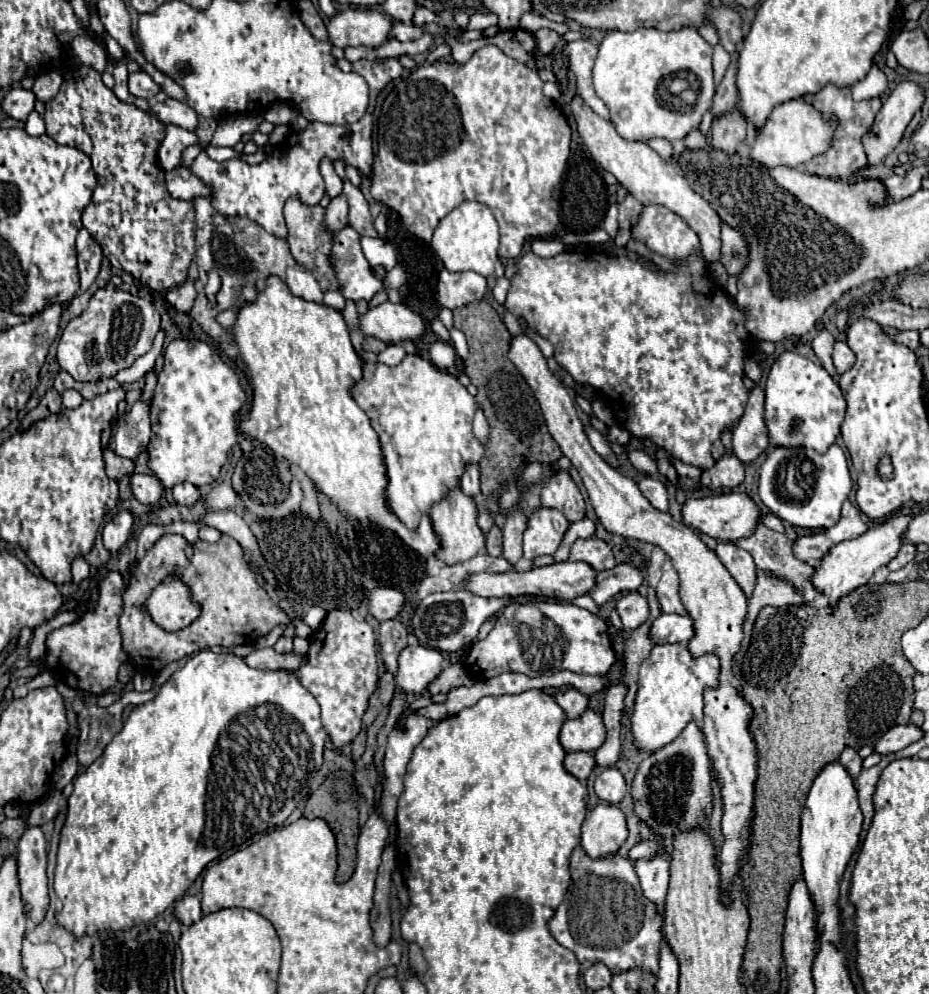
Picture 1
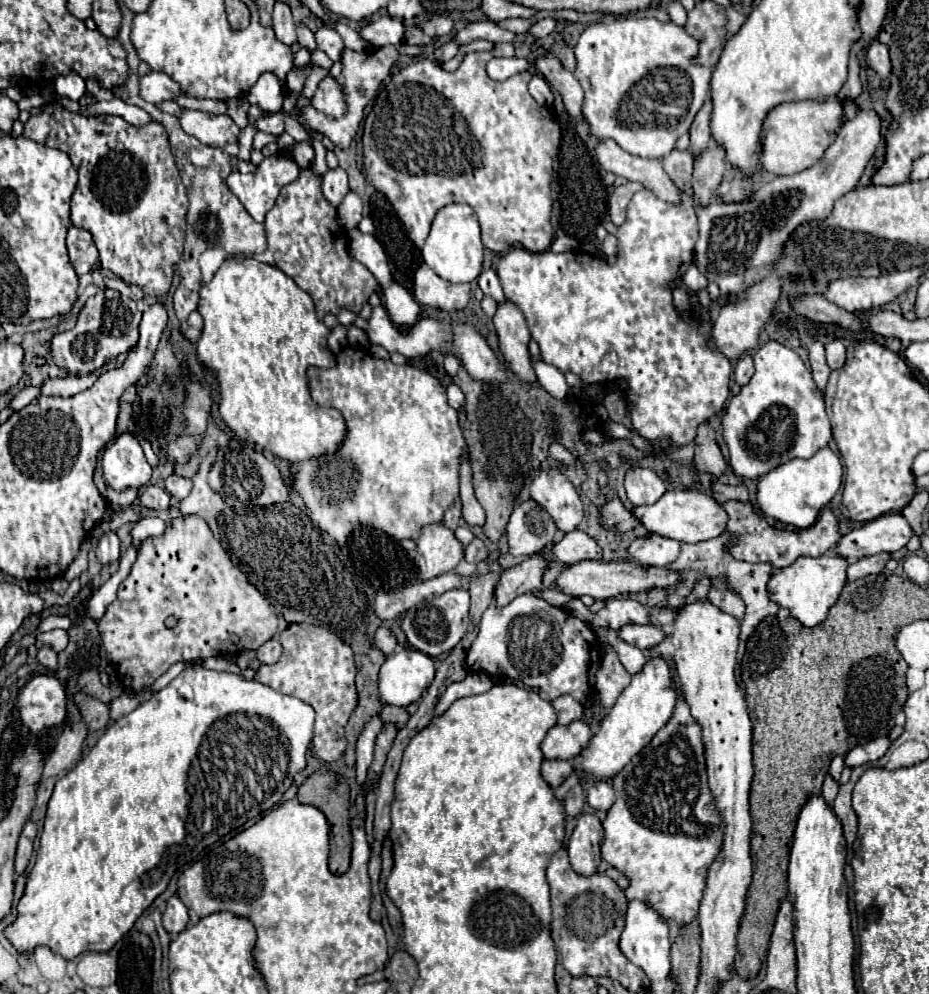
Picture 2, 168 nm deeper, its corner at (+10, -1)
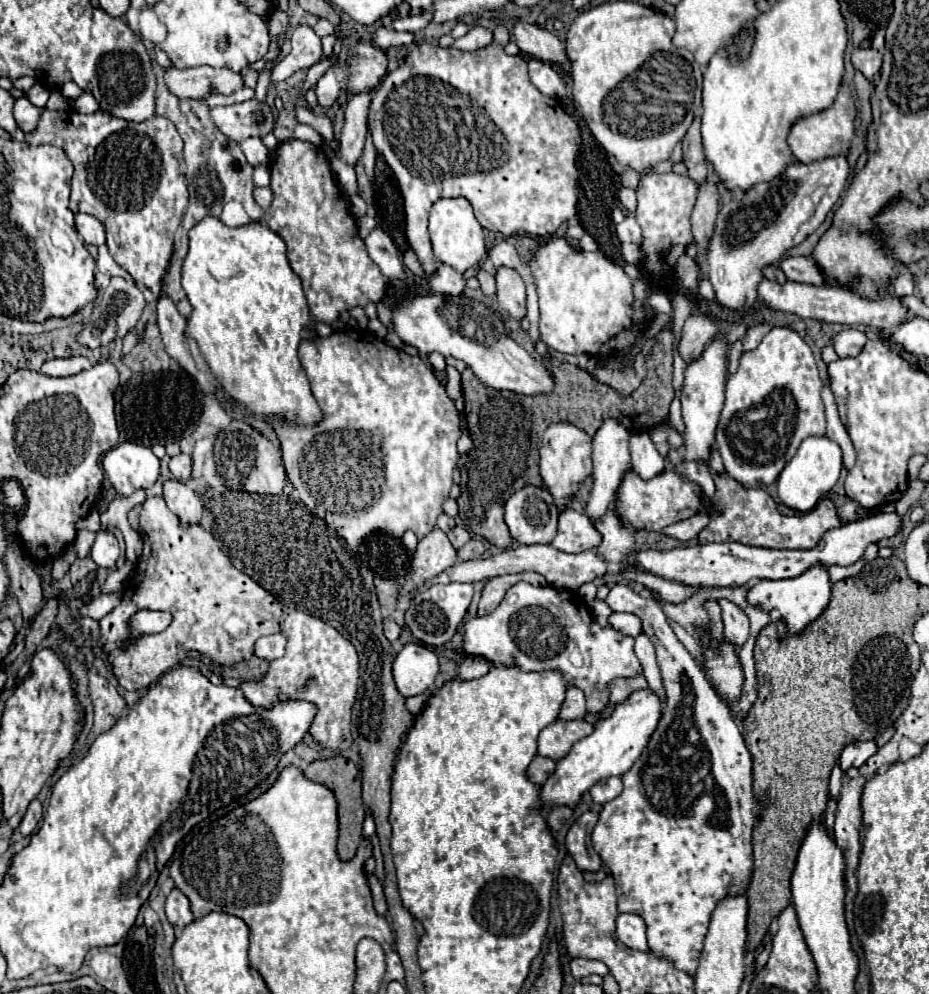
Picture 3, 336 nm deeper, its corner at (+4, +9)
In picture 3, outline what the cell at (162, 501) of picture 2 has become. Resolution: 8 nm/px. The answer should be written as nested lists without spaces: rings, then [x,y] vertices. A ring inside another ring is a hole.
[[[167,480],[163,484],[163,498],[171,512],[179,516],[183,524],[199,524],[201,522],[201,508],[199,496],[179,480]]]

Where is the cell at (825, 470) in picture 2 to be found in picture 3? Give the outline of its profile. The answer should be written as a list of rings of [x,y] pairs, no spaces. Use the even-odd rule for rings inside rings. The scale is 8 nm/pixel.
[[[811,436],[805,438],[793,456],[793,460],[785,466],[777,480],[779,498],[785,506],[797,510],[797,512],[809,512],[815,508],[815,504],[837,484],[841,474],[841,448],[837,442],[833,442],[827,436]]]

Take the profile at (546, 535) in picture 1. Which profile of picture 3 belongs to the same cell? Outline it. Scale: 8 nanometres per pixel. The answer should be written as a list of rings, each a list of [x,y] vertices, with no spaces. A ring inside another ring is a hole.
[[[523,486],[505,502],[505,524],[519,544],[549,544],[557,534],[559,508],[549,490]]]

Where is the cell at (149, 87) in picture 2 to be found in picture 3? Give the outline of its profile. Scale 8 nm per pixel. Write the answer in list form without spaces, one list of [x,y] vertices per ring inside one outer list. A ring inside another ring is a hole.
[[[169,68],[165,70],[165,82],[179,98],[207,98],[211,94],[233,94],[245,86],[243,74],[229,68]]]

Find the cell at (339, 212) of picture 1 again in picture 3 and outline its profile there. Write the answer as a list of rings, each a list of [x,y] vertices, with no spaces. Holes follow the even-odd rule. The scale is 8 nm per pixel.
[[[371,88],[369,92],[353,94],[345,110],[345,126],[341,132],[341,142],[337,152],[351,166],[359,160],[363,152],[365,134],[367,134],[367,114],[373,96],[375,96],[375,88]]]

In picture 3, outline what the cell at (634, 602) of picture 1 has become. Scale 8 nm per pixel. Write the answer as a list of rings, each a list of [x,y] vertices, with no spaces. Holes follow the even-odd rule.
[[[625,584],[611,586],[605,602],[613,612],[631,612],[641,620],[643,632],[657,648],[667,704],[641,758],[621,776],[623,792],[615,800],[603,804],[599,822],[591,832],[591,846],[611,870],[617,886],[619,912],[639,914],[645,920],[649,952],[657,958],[671,960],[677,970],[695,976],[715,906],[727,896],[745,894],[751,882],[751,834],[763,810],[763,804],[753,792],[751,754],[737,724],[731,720],[727,704],[717,696],[699,664],[677,640],[659,602],[639,596]]]

